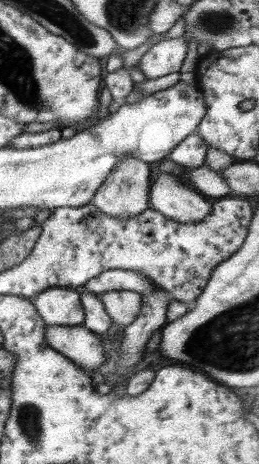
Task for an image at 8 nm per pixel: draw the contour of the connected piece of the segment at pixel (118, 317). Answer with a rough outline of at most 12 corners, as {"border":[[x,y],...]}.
{"border":[[134,291],[99,296],[111,321],[126,327],[142,312]]}

